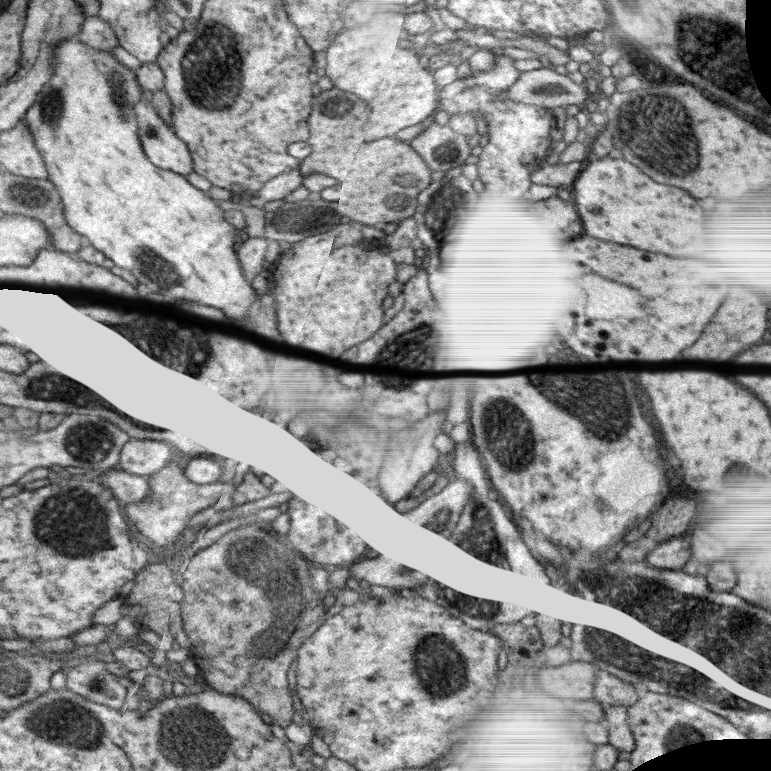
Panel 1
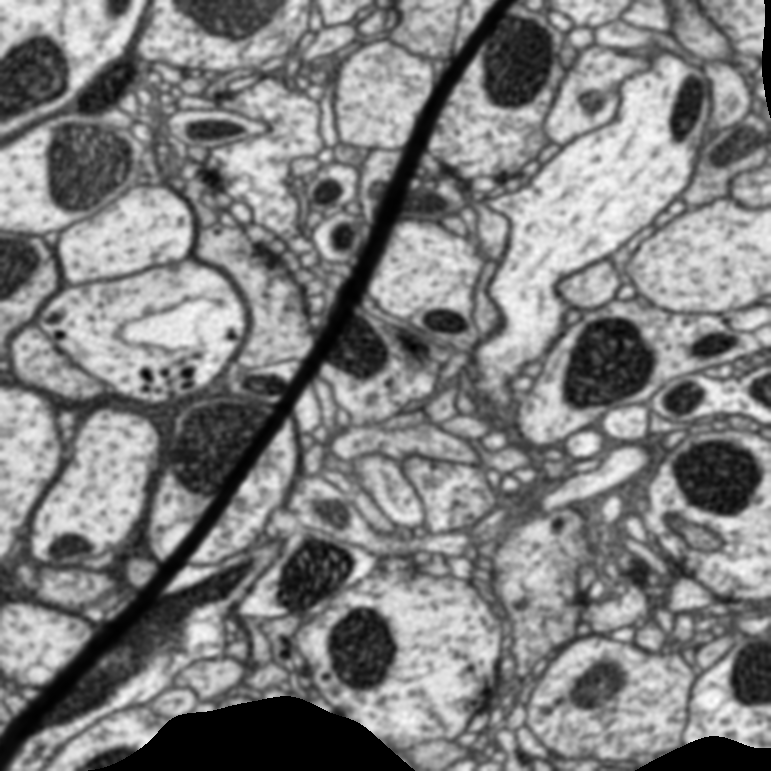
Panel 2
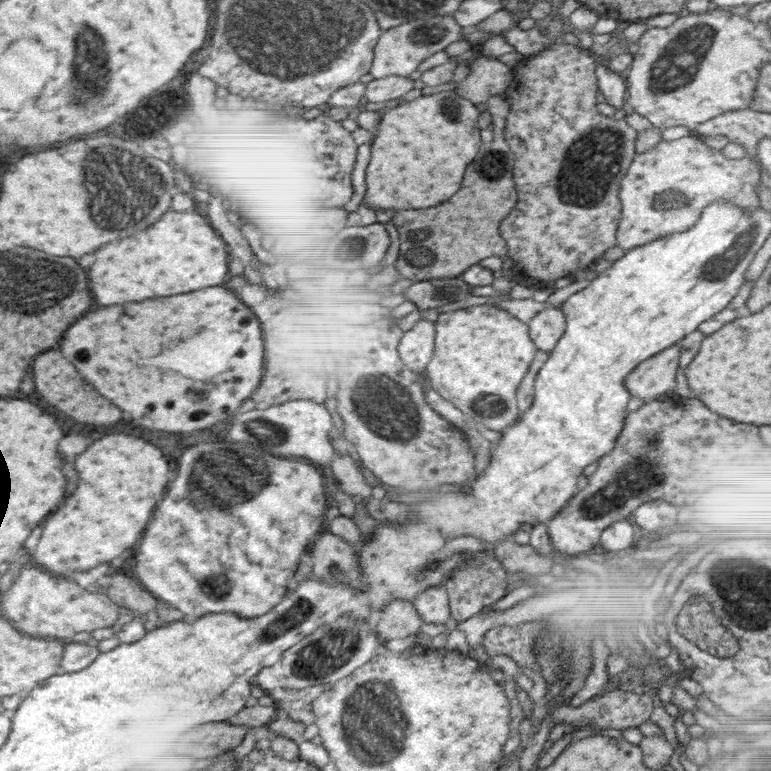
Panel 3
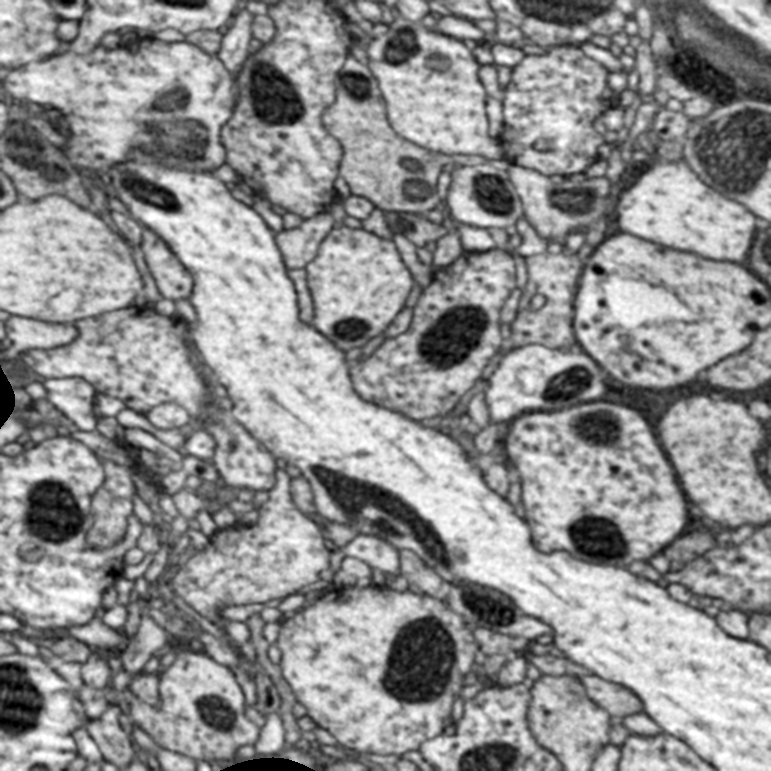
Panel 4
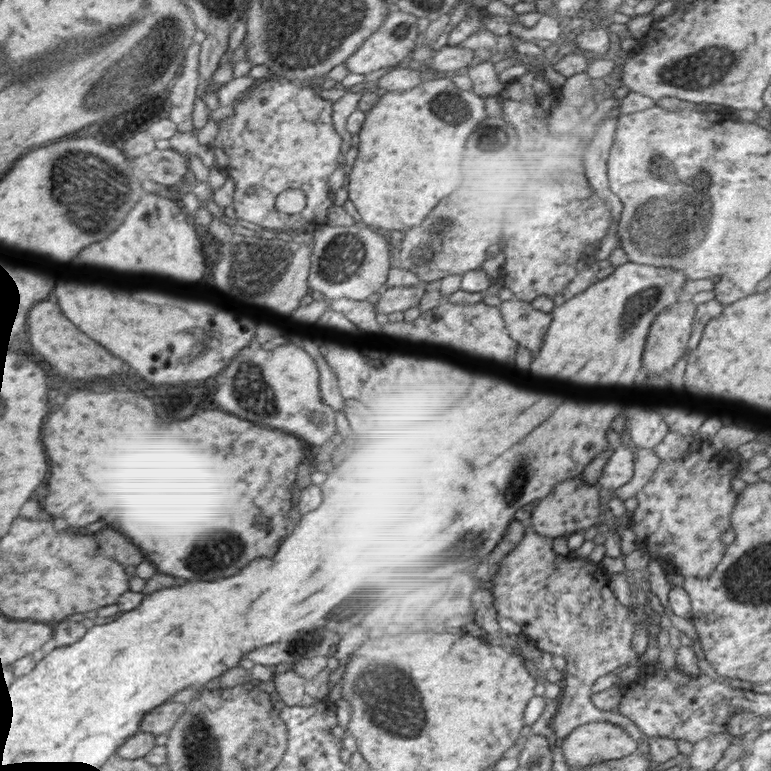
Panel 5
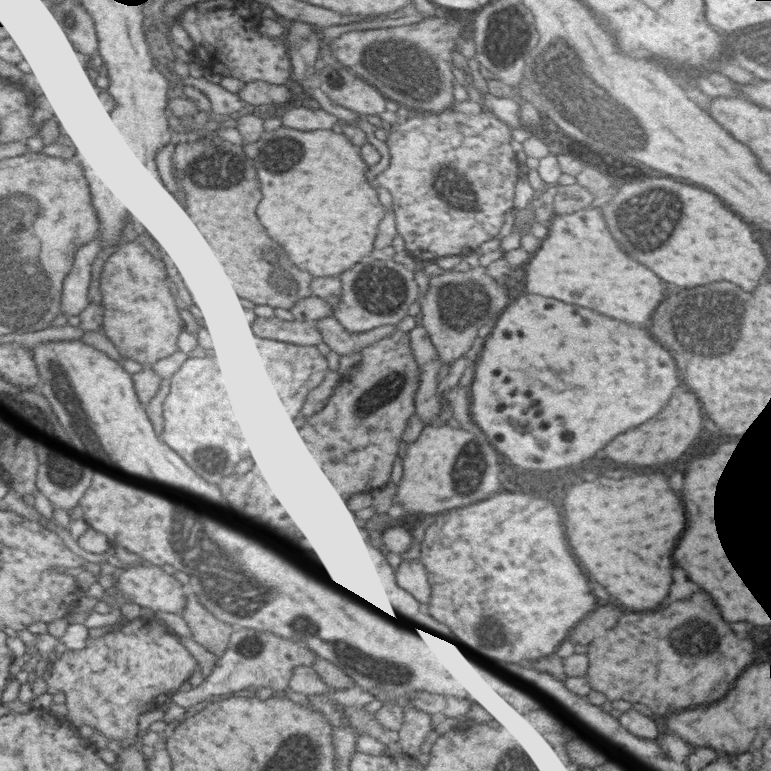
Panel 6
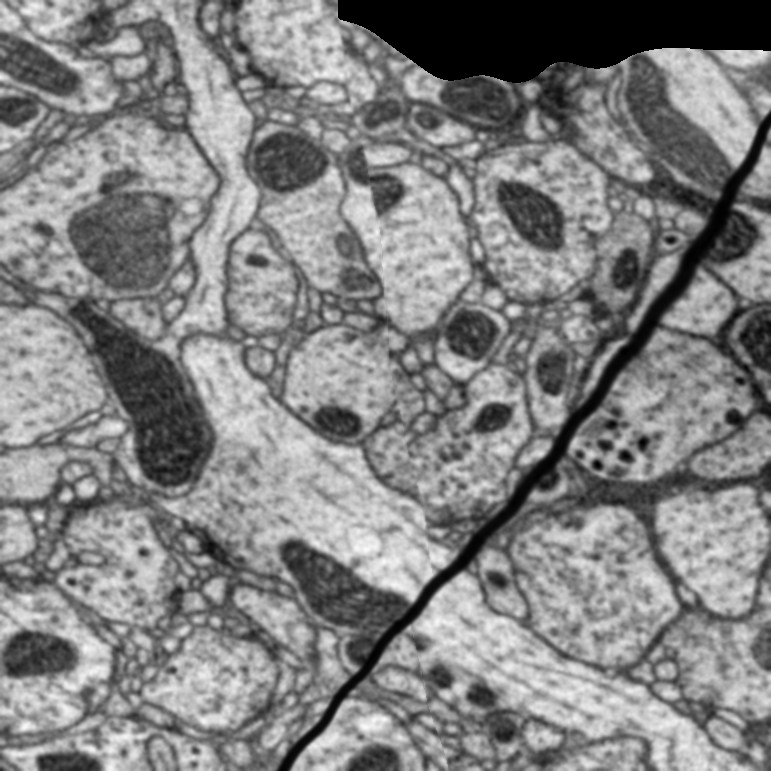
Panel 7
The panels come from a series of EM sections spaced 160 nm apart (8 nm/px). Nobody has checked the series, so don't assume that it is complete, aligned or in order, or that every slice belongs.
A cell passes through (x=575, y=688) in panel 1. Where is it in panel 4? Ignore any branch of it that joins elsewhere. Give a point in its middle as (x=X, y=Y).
(x=614, y=700)

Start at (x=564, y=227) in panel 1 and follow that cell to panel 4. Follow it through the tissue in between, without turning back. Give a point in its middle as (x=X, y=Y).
(x=556, y=277)

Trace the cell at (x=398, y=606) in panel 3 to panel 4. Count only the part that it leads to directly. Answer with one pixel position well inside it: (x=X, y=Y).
(x=422, y=579)

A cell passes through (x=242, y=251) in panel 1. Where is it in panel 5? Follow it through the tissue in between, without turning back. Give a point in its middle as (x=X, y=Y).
(x=527, y=328)

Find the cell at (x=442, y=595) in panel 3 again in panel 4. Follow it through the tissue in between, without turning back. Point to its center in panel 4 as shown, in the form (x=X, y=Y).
(x=377, y=553)

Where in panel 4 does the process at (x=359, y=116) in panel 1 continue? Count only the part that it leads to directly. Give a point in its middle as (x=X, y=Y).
(x=398, y=178)

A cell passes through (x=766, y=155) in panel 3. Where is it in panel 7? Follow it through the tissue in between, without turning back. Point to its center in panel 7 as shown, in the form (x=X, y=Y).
(x=8, y=54)

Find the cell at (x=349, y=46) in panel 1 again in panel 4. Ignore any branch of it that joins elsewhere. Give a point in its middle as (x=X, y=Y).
(x=430, y=82)

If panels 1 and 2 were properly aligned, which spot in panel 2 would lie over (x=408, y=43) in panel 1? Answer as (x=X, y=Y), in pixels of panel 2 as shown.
(x=342, y=56)

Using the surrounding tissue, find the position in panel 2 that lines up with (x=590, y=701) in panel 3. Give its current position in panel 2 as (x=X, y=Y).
(x=581, y=609)

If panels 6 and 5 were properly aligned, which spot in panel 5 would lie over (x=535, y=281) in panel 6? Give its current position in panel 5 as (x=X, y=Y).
(x=190, y=261)

